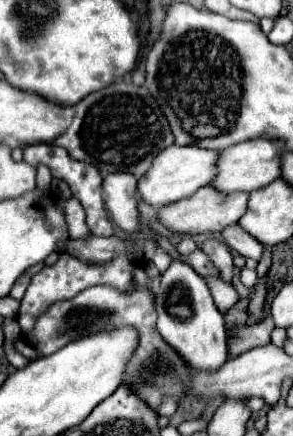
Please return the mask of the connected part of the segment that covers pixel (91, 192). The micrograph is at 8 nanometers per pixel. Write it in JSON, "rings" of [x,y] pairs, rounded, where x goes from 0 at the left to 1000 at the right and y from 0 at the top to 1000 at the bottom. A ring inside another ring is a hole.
{"rings":[[[130,328],[130,333],[89,337],[89,342],[82,342],[82,369],[102,374],[109,383],[157,378],[157,383],[177,392],[177,401],[184,401],[191,411],[232,420],[232,429],[239,429],[239,438],[246,438],[246,452],[266,456],[266,461],[280,466],[280,475],[287,475],[294,489],[294,516],[317,539],[348,544],[386,539],[389,523],[375,502],[369,502],[369,484],[362,484],[362,475],[355,475],[355,452],[348,452],[348,401],[341,401],[341,392],[334,392],[321,378],[259,369],[259,365],[246,365],[246,360],[232,356],[225,342],[184,337],[184,333],[157,333],[157,328]],[[328,516],[338,516],[338,521],[358,521],[358,516],[375,518],[369,518],[369,528],[355,528],[362,532],[331,537]]]}

